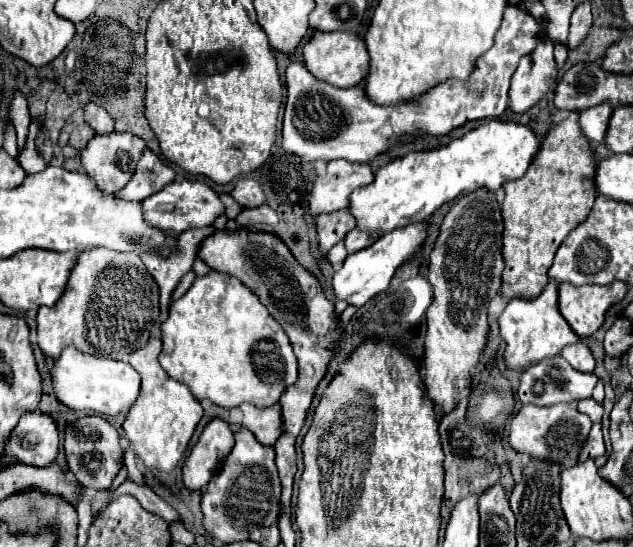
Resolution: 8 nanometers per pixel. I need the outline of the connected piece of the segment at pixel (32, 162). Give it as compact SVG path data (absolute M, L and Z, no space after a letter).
M34 120L32 124L30 124L30 134L28 134L28 144L26 144L26 148L18 154L18 162L20 162L20 166L26 170L26 172L40 172L40 170L44 170L46 168L46 162L42 160L42 156L36 152L36 148L34 148L34 140L36 140L36 134L40 132L40 126L38 126L38 122Z

